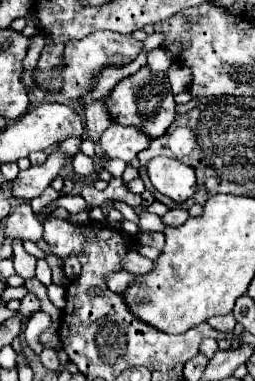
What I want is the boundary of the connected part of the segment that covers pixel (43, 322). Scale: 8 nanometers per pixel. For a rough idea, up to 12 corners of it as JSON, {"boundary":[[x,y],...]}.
{"boundary":[[43,311],[28,319],[24,338],[28,346],[40,355],[43,346],[39,335],[52,320]]}

